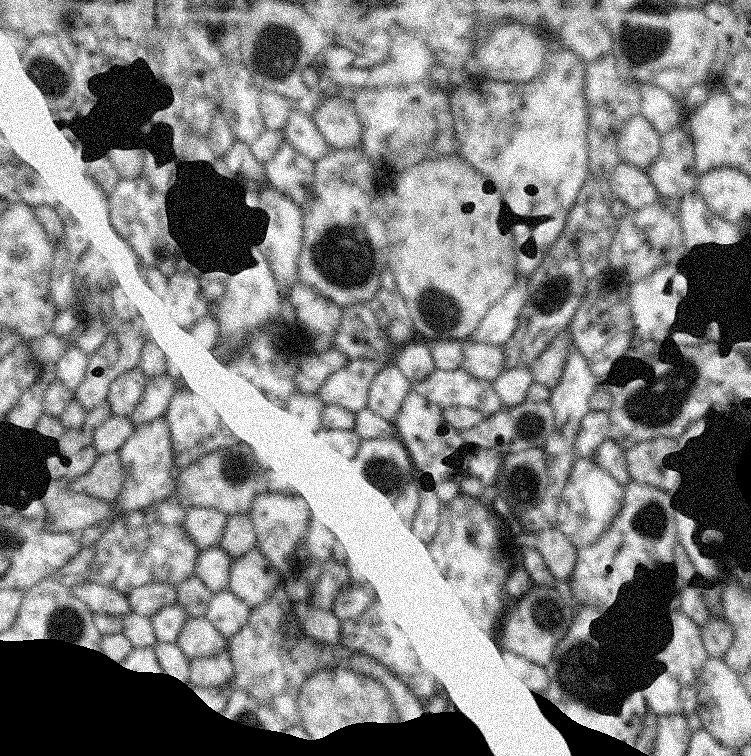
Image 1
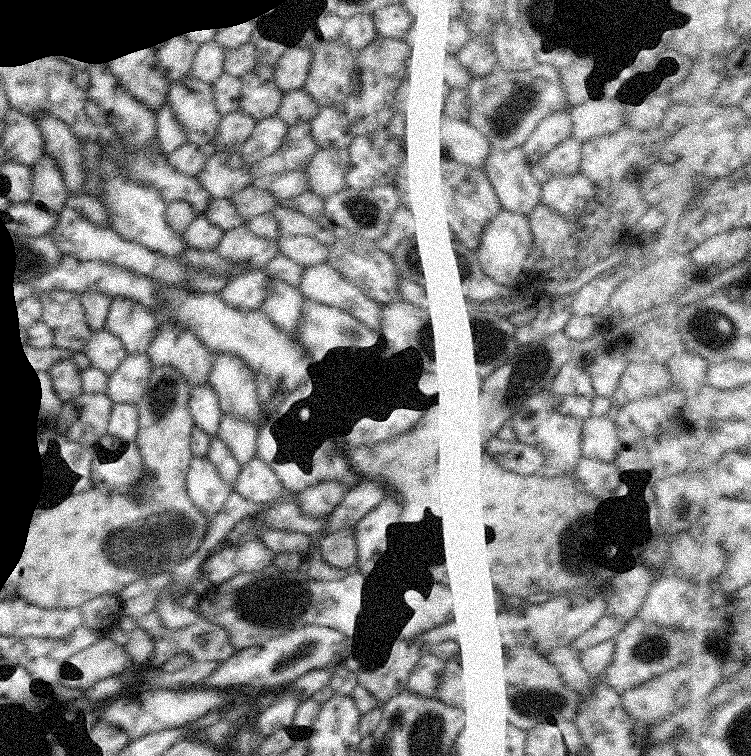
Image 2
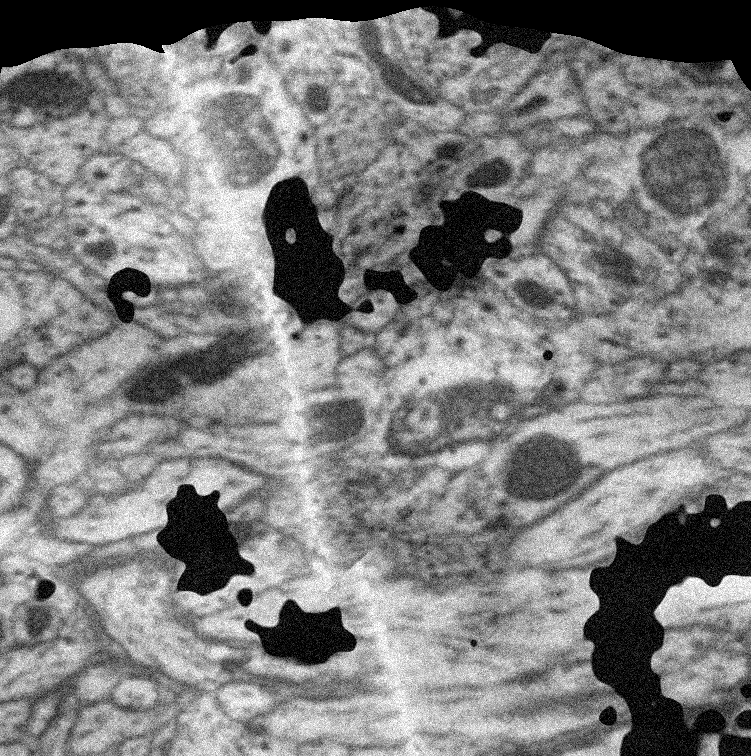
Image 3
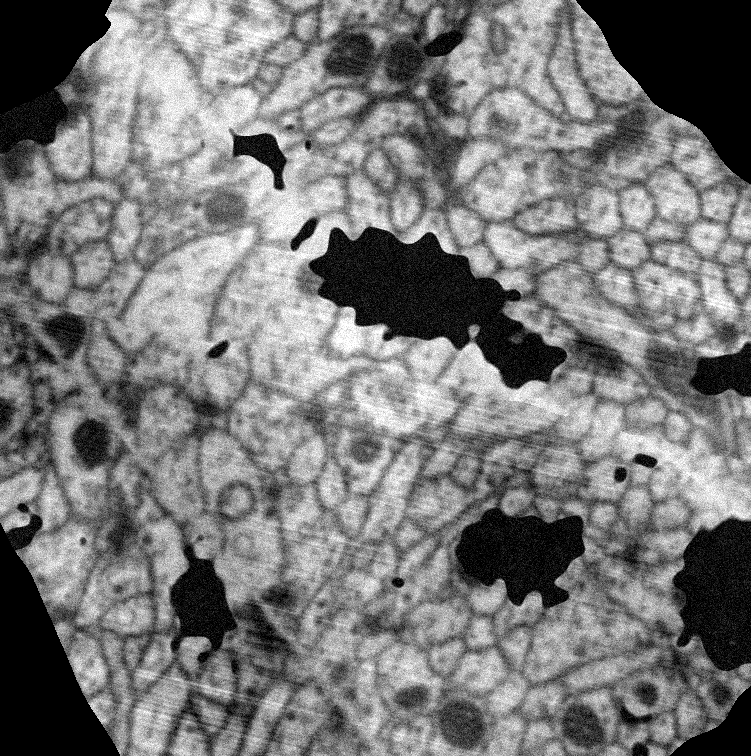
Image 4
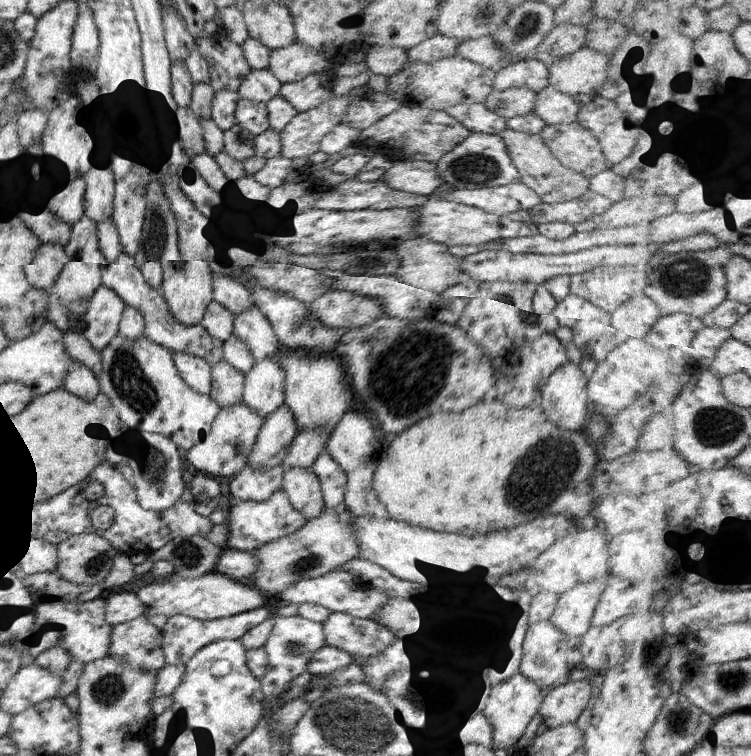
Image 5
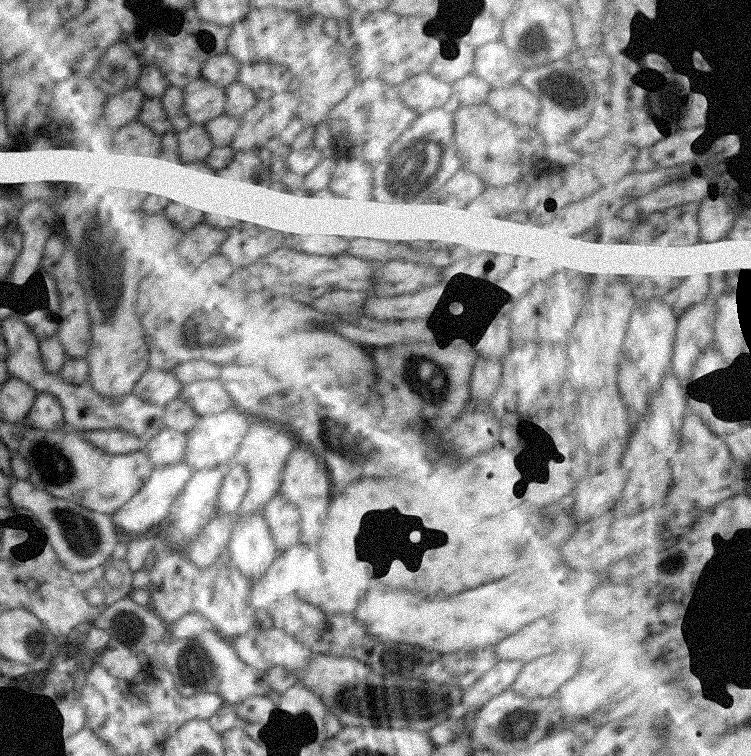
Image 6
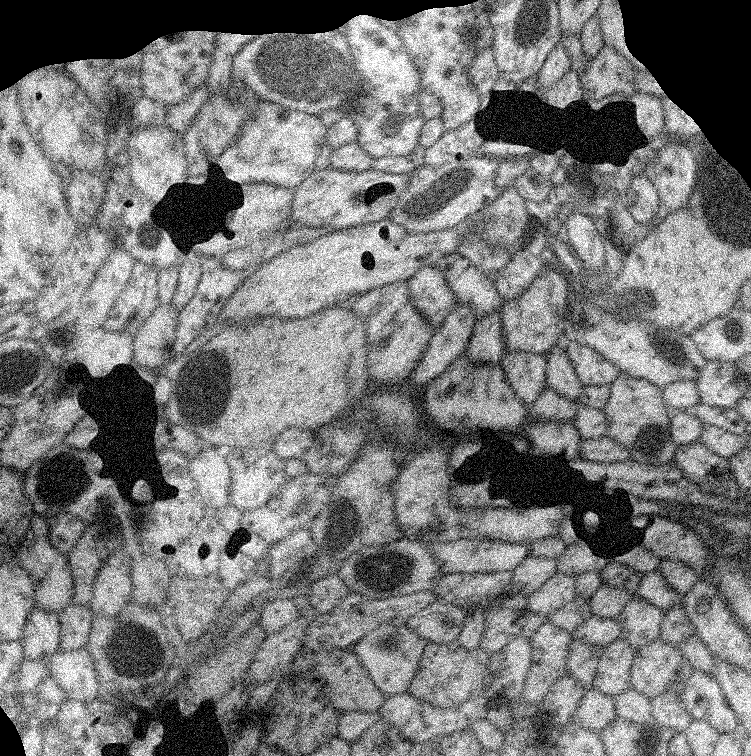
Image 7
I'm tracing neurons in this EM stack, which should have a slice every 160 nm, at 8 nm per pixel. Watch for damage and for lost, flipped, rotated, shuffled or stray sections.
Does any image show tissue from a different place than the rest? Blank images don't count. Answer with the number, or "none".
3

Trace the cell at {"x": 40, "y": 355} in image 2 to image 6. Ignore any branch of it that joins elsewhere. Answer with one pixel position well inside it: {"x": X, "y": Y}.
{"x": 37, "y": 225}

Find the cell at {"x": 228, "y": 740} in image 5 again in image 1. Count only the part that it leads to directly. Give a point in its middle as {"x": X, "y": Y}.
{"x": 657, "y": 461}

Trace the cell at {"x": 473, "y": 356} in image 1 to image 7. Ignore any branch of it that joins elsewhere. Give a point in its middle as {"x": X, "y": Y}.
{"x": 470, "y": 286}

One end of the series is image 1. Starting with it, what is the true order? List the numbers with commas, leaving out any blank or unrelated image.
1, 4, 6, 5, 7, 2

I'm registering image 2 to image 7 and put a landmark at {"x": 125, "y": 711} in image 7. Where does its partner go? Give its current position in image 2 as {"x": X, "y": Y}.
{"x": 743, "y": 282}

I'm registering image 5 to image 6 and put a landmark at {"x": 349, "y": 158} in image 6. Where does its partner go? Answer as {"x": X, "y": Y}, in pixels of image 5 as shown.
{"x": 401, "y": 164}

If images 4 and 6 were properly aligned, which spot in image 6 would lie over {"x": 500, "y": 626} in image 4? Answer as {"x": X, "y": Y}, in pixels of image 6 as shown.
{"x": 441, "y": 94}

